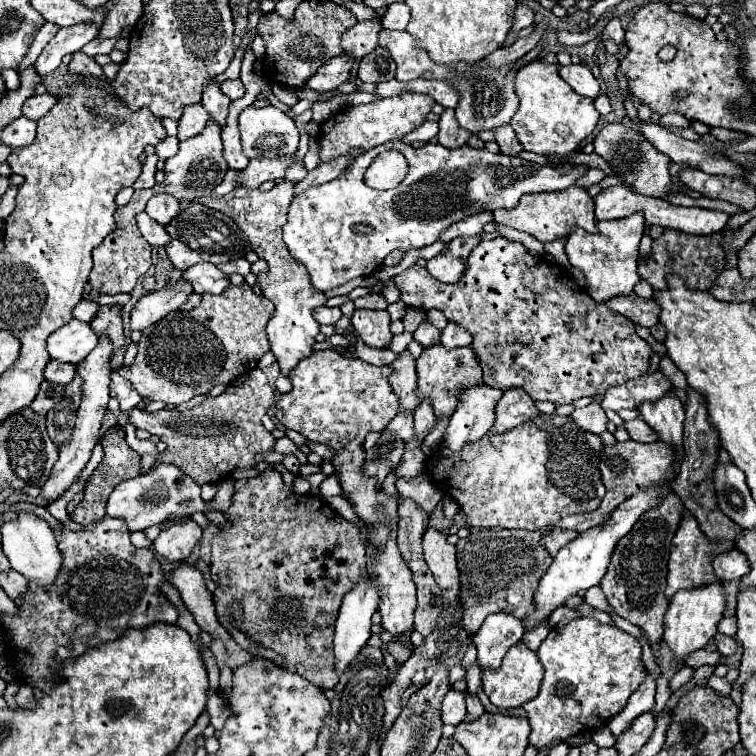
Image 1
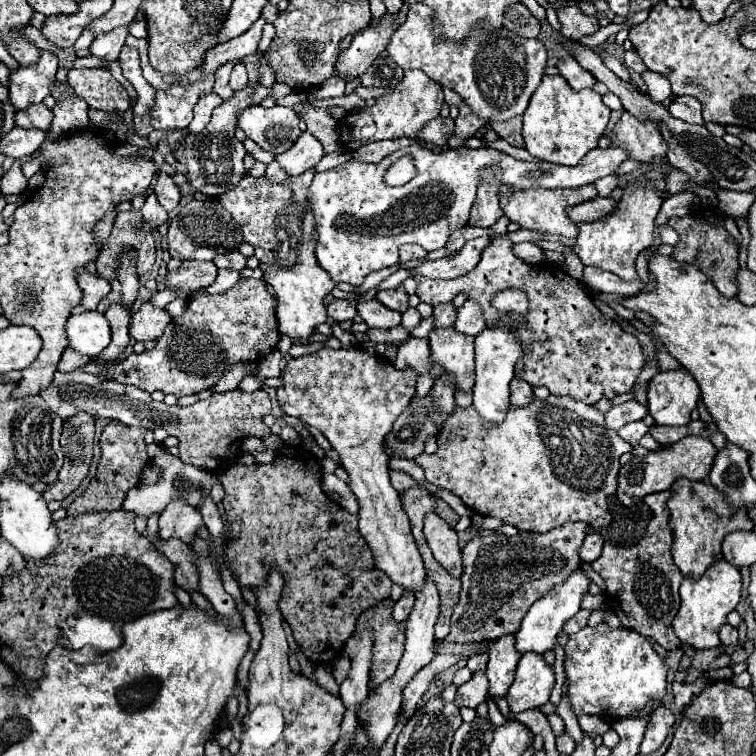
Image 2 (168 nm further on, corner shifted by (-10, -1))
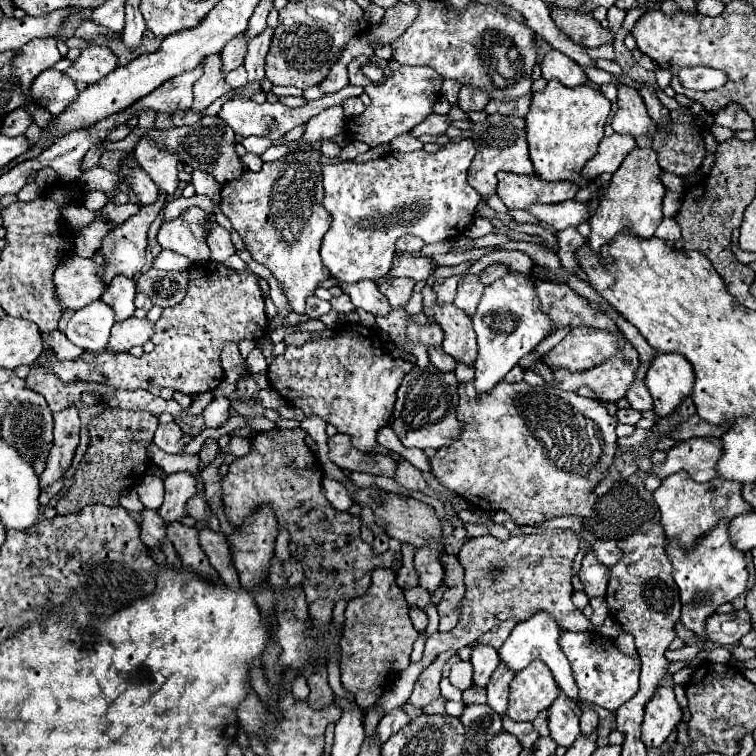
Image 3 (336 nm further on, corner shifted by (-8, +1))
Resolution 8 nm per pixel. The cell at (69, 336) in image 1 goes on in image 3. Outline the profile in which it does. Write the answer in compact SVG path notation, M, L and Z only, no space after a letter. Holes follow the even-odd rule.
M96 300L82 310L76 310L66 326L66 338L86 352L102 352L110 338L110 328L114 324L114 310Z

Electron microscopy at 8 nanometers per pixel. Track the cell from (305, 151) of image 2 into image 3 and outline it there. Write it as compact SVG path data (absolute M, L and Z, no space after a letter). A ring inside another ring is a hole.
M342 104L330 106L306 124L306 132L300 142L312 144L324 138L336 138L338 134L344 132L344 126L346 126L346 116L342 112Z

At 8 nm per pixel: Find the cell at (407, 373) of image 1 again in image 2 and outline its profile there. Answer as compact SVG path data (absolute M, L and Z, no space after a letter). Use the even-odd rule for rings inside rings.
M408 338L400 348L398 348L398 356L394 360L394 366L398 370L406 370L406 368L414 368L420 376L430 376L430 378L438 378L438 374L442 372L440 366L432 366L430 358L430 348L428 348L428 340L420 340L420 338Z

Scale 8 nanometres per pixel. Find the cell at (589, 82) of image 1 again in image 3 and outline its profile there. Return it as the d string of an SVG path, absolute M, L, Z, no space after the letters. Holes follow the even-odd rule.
M550 50L540 62L540 68L542 68L542 78L546 82L556 78L570 88L586 82L586 74L582 72L582 68L574 60L570 60L566 54L560 54L558 50Z

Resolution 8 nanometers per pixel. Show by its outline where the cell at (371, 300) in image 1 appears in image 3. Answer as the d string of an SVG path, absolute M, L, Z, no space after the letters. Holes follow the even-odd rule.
M390 278L390 280L384 280L378 288L388 298L392 308L400 308L400 306L406 306L406 302L410 300L414 284L416 282L412 278Z

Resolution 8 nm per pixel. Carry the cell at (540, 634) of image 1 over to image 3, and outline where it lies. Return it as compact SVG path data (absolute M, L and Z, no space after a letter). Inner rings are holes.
M562 692L558 694L556 702L550 706L550 736L556 740L558 746L570 748L576 736L580 734L578 716L572 712L574 702L568 700Z

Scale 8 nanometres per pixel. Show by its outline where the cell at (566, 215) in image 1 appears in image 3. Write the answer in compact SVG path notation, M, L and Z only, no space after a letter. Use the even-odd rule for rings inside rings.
M498 172L496 194L506 204L506 208L528 208L532 202L564 202L572 200L580 186L570 180L546 182L538 176L518 176L512 172Z

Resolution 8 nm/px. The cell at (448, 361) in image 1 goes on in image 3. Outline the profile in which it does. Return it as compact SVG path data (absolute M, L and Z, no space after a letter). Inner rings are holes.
M438 302L428 306L424 314L434 322L438 322L440 328L444 330L444 342L442 342L444 352L448 352L458 362L474 364L478 344L468 314L456 308L454 304L438 304Z

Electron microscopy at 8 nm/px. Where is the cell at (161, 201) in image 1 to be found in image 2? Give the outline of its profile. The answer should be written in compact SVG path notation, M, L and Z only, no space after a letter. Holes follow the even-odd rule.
M158 172L158 176L156 176L154 194L156 194L158 202L164 206L166 212L172 212L172 210L178 206L180 198L182 198L182 196L180 196L180 190L178 190L178 186L172 182L172 178L166 176L166 174L162 174L162 172Z

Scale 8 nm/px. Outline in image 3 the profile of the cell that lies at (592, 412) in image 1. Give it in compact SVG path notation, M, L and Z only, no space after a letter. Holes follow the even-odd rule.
M620 408L618 410L618 422L622 424L636 424L642 418L642 414L634 408Z

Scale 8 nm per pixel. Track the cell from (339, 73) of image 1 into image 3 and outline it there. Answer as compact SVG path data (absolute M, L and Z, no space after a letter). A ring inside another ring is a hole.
M398 2L396 6L388 8L382 22L368 32L370 42L372 44L374 42L384 42L384 44L394 42L400 34L404 34L412 26L416 16L418 16L418 4L416 2L410 2L410 4Z

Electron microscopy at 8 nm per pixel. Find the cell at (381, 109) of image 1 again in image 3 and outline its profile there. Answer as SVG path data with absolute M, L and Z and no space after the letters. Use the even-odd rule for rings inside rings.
M390 60L388 66L390 66L392 74L386 78L386 82L364 88L364 92L370 96L372 104L364 110L362 116L356 118L356 122L354 122L354 118L350 118L346 122L346 136L350 140L354 140L354 136L356 136L356 140L366 142L372 148L378 144L388 144L396 136L410 132L428 114L432 114L432 106L438 100L440 86L444 82L444 78L428 66L404 66L404 64L398 64L396 60Z

